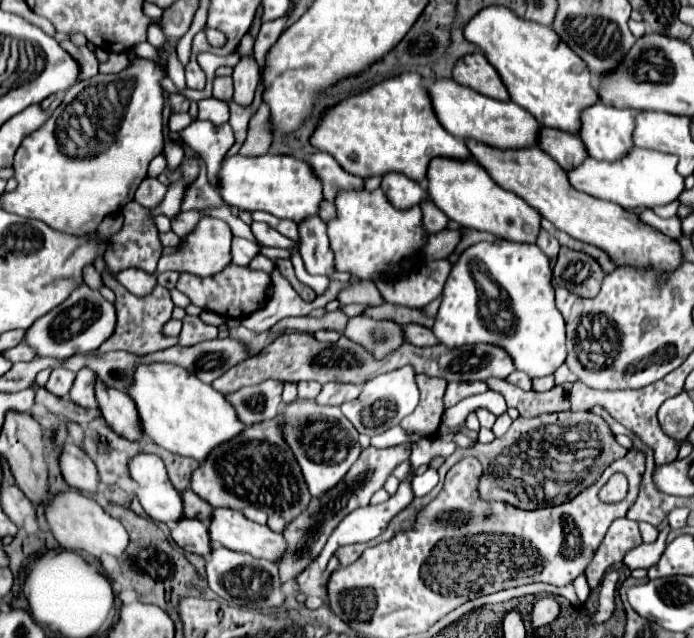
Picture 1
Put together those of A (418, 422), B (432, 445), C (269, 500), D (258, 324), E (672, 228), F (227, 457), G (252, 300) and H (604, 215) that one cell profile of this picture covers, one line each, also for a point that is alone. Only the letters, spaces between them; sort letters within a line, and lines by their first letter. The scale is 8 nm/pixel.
A
B
C F
D
E
G
H

